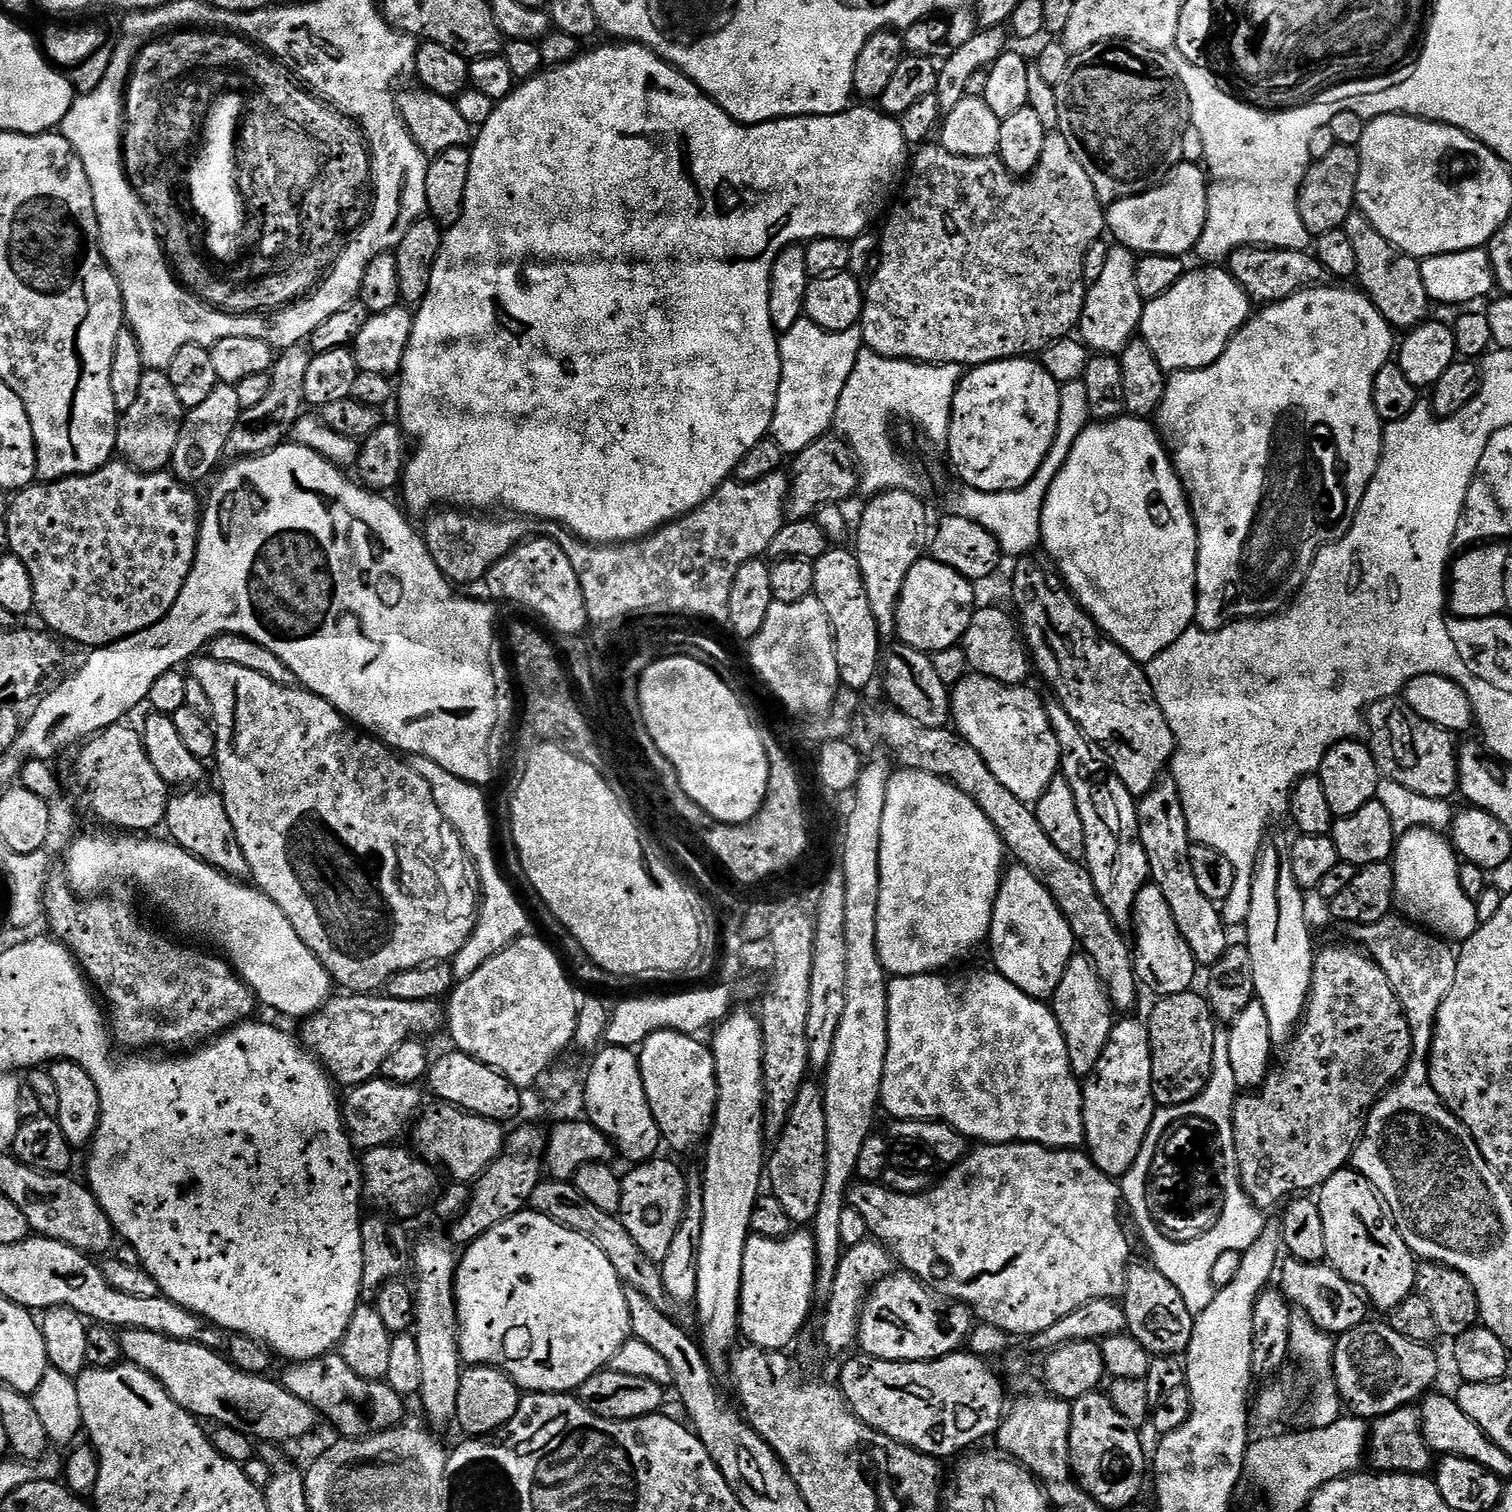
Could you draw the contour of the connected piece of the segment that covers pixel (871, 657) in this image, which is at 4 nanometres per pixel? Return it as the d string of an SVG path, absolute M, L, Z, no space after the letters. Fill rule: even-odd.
M844 546L829 547L826 554L814 561L814 595L818 602L822 602L822 610L826 610L830 618L832 636L836 640L841 685L845 688L865 690L864 688L871 686L875 676L877 679L882 668L882 637L870 610L870 598L866 594L862 570L855 551L848 549L847 552L840 547Z

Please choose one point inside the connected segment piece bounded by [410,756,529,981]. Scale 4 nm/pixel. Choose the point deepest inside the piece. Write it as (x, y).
(502, 919)

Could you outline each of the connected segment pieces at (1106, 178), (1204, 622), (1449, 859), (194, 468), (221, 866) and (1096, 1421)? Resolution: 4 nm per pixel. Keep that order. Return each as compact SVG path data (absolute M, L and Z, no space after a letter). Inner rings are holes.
M1114 40L1106 44L1090 46L1090 50L1073 55L1070 66L1066 66L1066 74L1062 77L1062 82L1058 82L1056 87L1058 118L1060 119L1059 135L1064 136L1066 142L1070 142L1070 150L1074 150L1076 155L1084 161L1090 174L1090 182L1094 182L1094 190L1101 204L1105 206L1113 204L1116 200L1137 196L1143 192L1149 192L1151 188L1157 188L1183 161L1183 139L1187 128L1192 126L1190 98L1187 97L1186 86L1182 86L1182 82L1175 74L1164 76L1163 70L1156 68L1160 60L1162 60L1161 53L1151 52L1145 44L1129 40Z
M1328 287L1303 288L1282 302L1263 305L1236 331L1226 350L1214 363L1205 368L1192 368L1188 372L1173 372L1167 377L1166 394L1155 414L1154 424L1176 465L1180 481L1184 483L1188 505L1192 507L1192 517L1196 519L1200 549L1196 563L1195 623L1207 632L1219 632L1233 620L1263 618L1281 611L1299 593L1321 548L1335 544L1352 529L1362 498L1380 465L1380 455L1384 452L1384 424L1374 410L1372 395L1378 370L1389 364L1394 356L1394 329L1363 291L1355 287Z
M1432 828L1411 829L1396 841L1392 869L1396 875L1396 904L1401 908L1399 911L1411 923L1423 926L1427 931L1449 942L1468 940L1482 923L1482 917L1476 912L1476 900L1468 897L1460 885L1460 865L1461 861L1451 839Z
M221 383L214 390L214 394L210 394L210 398L205 398L198 406L187 409L182 434L178 434L178 446L174 446L174 458L170 465L177 478L186 485L196 486L199 480L206 479L212 471L215 473L221 467L220 459L225 459L226 456L226 442L230 442L230 434L241 411L236 385Z
M184 792L181 796L173 795L168 801L166 817L167 835L191 856L205 860L212 868L233 878L244 878L249 875L246 857L234 834L234 822L226 814L224 797L216 792Z
M1100 1390L1086 1394L1082 1398L1071 1401L1072 1417L1070 1418L1070 1466L1076 1480L1105 1510L1112 1508L1128 1508L1140 1496L1144 1488L1144 1444L1140 1441L1141 1433L1118 1410L1114 1410L1114 1402Z

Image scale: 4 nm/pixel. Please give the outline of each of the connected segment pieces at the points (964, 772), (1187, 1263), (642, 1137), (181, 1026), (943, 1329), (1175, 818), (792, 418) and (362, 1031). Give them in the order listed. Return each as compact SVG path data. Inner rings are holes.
M889 710L872 720L872 732L884 744L892 747L896 755L895 763L900 768L913 768L934 774L943 780L950 780L967 796L972 796L974 802L990 818L990 822L1004 839L1004 847L1010 853L1017 865L1028 868L1039 878L1042 886L1050 890L1054 902L1068 919L1068 925L1075 934L1083 955L1092 959L1092 965L1098 970L1098 978L1102 978L1108 997L1112 1000L1113 1009L1120 1014L1128 1014L1136 1004L1136 966L1134 952L1124 941L1124 936L1118 925L1110 918L1098 890L1094 886L1094 878L1088 873L1087 867L1081 861L1066 858L1054 842L1042 830L1042 822L1038 822L1033 805L1022 802L1022 798L1014 798L994 774L990 774L990 766L982 762L982 754L970 746L951 727L927 728L914 718L905 716L902 712Z
M1220 1030L1217 1031L1214 1038L1214 1062L1212 1063L1212 1077L1208 1080L1208 1085L1189 1104L1164 1108L1152 1119L1152 1125L1146 1134L1146 1142L1138 1154L1134 1166L1122 1177L1123 1199L1126 1201L1127 1207L1128 1204L1132 1207L1132 1216L1136 1219L1136 1224L1140 1227L1140 1232L1144 1235L1149 1250L1152 1251L1151 1263L1163 1276L1170 1278L1170 1282L1174 1282L1174 1286L1178 1286L1178 1294L1182 1294L1182 1302L1186 1302L1186 1310L1190 1310L1193 1314L1206 1310L1206 1306L1210 1306L1210 1302L1216 1296L1218 1290L1214 1286L1212 1275L1214 1274L1214 1262L1218 1262L1218 1257L1227 1252L1243 1254L1247 1248L1254 1246L1254 1242L1263 1234L1266 1227L1265 1213L1257 1208L1252 1197L1245 1192L1244 1183L1240 1180L1234 1150L1234 1130L1232 1129L1232 1106L1237 1099L1238 1089L1234 1082L1234 1070L1230 1066L1228 1033ZM1189 1114L1198 1114L1198 1118L1214 1118L1214 1126L1220 1128L1220 1141L1224 1147L1220 1172L1224 1185L1228 1188L1228 1208L1224 1208L1224 1220L1220 1220L1220 1228L1216 1228L1216 1232L1204 1236L1204 1240L1198 1240L1196 1244L1188 1243L1184 1248L1172 1248L1158 1242L1156 1228L1152 1228L1152 1222L1148 1221L1148 1212L1144 1209L1144 1175L1148 1173L1148 1164L1152 1161L1152 1151L1156 1148L1156 1136L1160 1136L1160 1132L1164 1132L1170 1118Z
M601 1047L591 1057L592 1065L588 1068L588 1077L583 1077L584 1108L586 1119L591 1122L606 1138L611 1140L615 1151L620 1152L631 1162L647 1162L657 1155L662 1148L658 1122L650 1110L646 1090L642 1086L640 1057L630 1048Z
M52 882L44 894L44 916L46 924L48 920L52 927L51 935L72 949L85 977L110 1009L110 1032L117 1045L125 1044L128 1050L144 1050L151 1040L208 1042L229 1028L245 1023L251 1017L248 1015L258 1008L252 989L240 979L227 959L219 955L207 956L196 948L183 948L140 924L130 905L120 900L100 899L104 898L81 898L67 883Z
M893 1274L878 1281L860 1314L859 1351L873 1360L902 1362L937 1360L961 1351L969 1343L978 1323L977 1317L966 1304L944 1298L939 1301L939 1308L935 1299L933 1289L915 1276Z
M1162 778L1145 796L1139 797L1136 817L1140 819L1140 841L1148 855L1151 883L1162 890L1170 910L1174 910L1174 922L1178 922L1178 930L1182 930L1182 938L1186 938L1197 965L1216 964L1230 947L1229 929L1217 901L1202 894L1194 879L1194 870L1190 870L1193 841L1188 833L1186 810L1182 810L1182 798L1175 780Z
M802 318L790 326L779 337L780 361L782 374L778 386L778 402L774 406L774 418L770 429L771 439L782 446L786 454L795 454L806 450L818 438L829 435L830 429L836 422L838 398L842 398L842 390L846 386L846 378L850 378L850 370L854 370L854 362L858 358L860 349L865 347L864 331L859 328L842 330L841 332L827 332L813 320Z
M387 994L333 995L324 1007L307 1017L298 1031L298 1039L325 1068L337 1085L355 1086L380 1076L380 1067L402 1042L413 1038L429 1038L446 1024L446 1008L440 1000L395 1000Z

